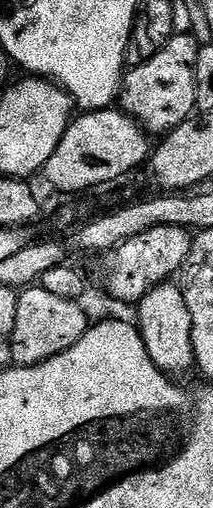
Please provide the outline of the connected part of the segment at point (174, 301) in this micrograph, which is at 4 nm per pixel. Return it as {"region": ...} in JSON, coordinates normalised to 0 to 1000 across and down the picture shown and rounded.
{"region":[[[784,551],[667,585],[643,596],[648,628],[638,640],[676,669],[676,685],[695,701],[714,701],[714,717],[779,736],[840,740],[915,726],[911,687],[901,685],[901,622],[883,614],[883,598],[854,581],[850,561]]]}

